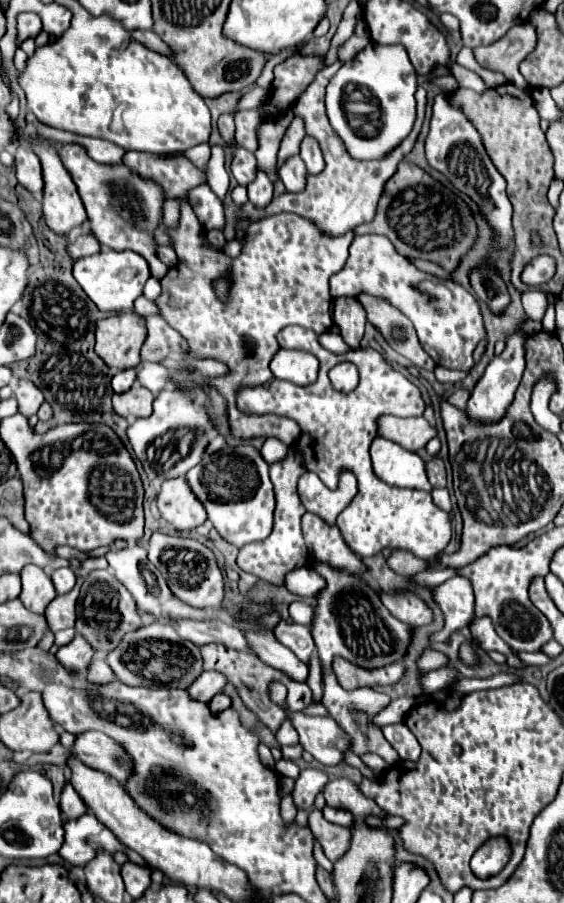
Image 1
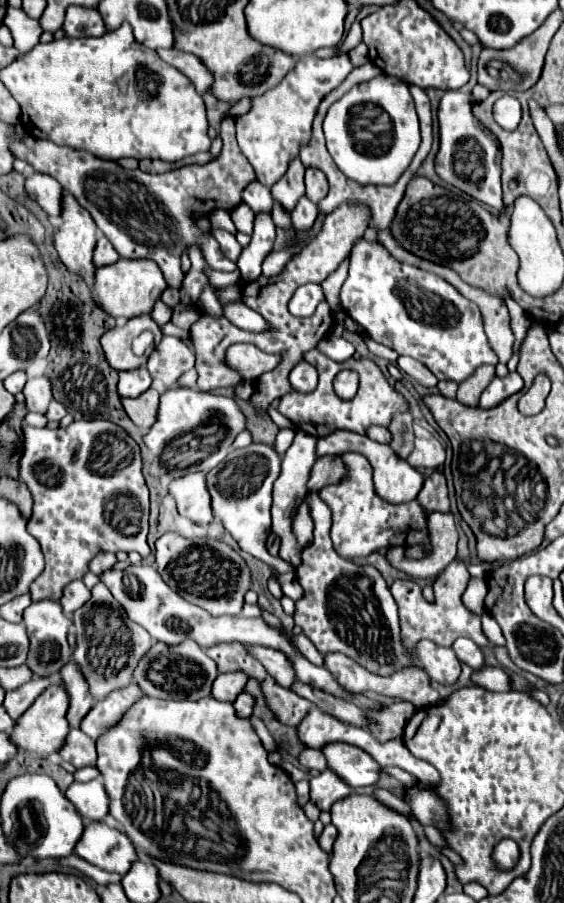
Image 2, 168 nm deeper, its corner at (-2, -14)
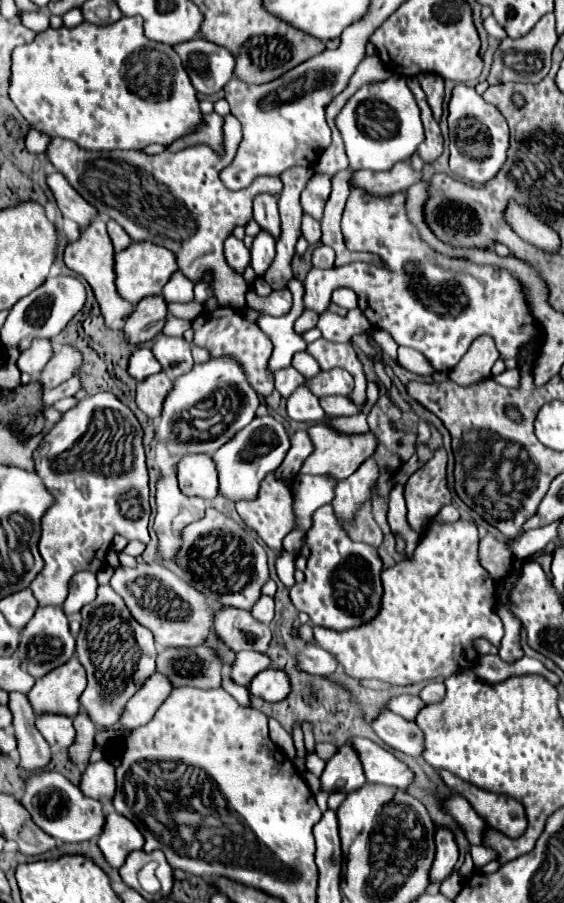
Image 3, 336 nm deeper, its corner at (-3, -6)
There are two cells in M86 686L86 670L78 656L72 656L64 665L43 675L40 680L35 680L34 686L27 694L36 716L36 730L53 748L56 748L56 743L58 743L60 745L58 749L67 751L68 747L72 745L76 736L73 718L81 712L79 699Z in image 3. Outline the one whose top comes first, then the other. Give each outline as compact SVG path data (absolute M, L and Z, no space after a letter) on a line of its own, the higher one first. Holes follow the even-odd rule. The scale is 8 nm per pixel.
M78 656L35 680L27 694L35 716L42 712L74 718L81 712L80 696L87 686L87 674Z
M42 712L36 716L35 727L53 748L58 743L60 750L67 751L76 736L73 718L67 715Z

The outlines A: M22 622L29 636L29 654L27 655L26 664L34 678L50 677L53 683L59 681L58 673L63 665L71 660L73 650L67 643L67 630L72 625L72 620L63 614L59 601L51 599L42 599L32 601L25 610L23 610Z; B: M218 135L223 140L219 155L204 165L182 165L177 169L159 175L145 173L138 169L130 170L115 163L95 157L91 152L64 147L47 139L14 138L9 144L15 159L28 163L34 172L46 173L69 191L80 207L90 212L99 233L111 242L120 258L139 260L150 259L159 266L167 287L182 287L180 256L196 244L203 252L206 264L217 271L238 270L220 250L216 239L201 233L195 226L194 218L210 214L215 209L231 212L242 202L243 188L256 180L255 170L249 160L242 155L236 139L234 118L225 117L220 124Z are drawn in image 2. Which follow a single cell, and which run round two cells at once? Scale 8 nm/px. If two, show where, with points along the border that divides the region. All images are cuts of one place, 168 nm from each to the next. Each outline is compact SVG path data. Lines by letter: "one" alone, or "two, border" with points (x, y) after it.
A: one
B: one

